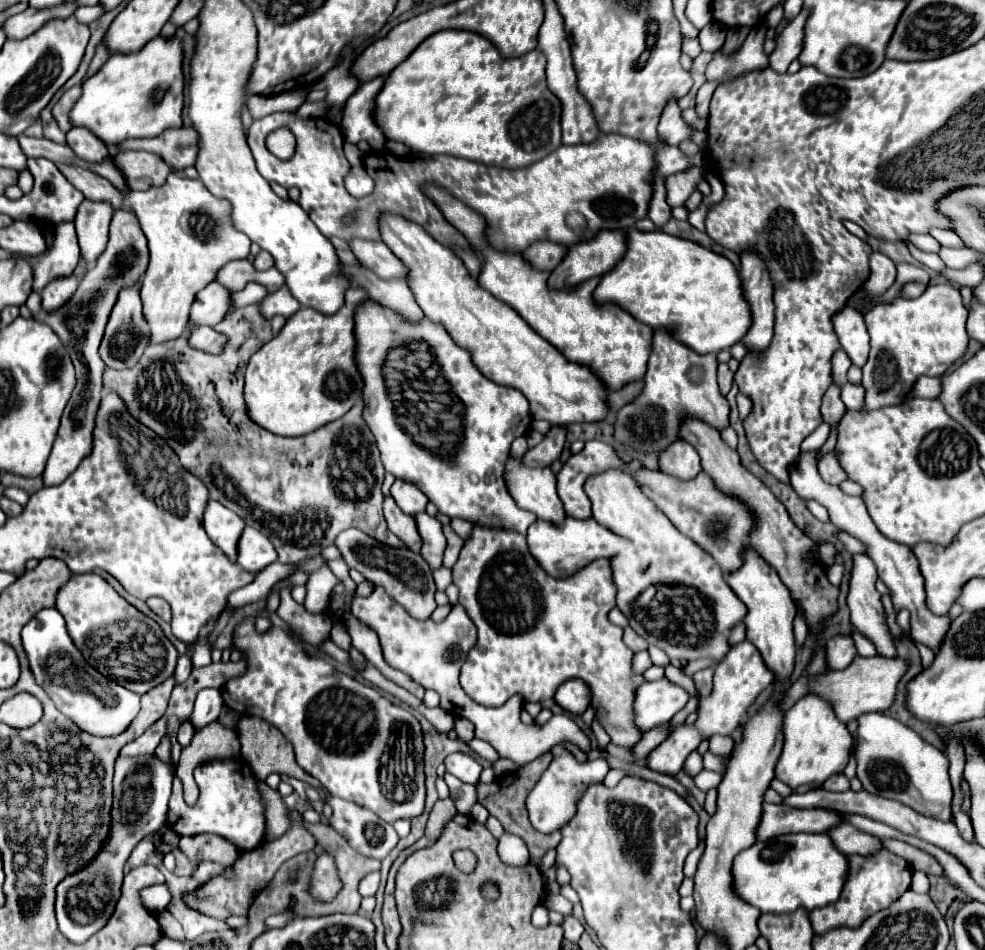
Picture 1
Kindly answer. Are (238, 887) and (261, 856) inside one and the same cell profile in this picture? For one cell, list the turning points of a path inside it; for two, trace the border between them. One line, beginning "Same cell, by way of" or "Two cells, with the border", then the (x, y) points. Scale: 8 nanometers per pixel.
Same cell, by way of (253, 872)

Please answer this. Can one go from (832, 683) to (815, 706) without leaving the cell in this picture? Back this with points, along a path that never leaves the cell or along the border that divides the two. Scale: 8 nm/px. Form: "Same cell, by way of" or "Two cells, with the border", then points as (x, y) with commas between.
Two cells, with the border (809, 692), (827, 699), (832, 704), (838, 719), (843, 724), (846, 724)

